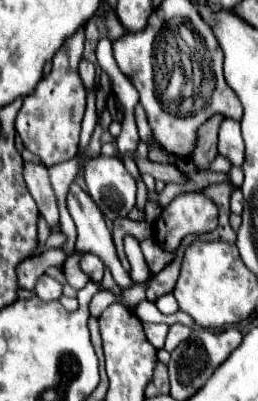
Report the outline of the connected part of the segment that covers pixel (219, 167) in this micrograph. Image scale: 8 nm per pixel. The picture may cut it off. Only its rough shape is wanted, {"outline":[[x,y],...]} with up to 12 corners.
{"outline":[[218,155],[202,172],[228,173],[232,165]]}

